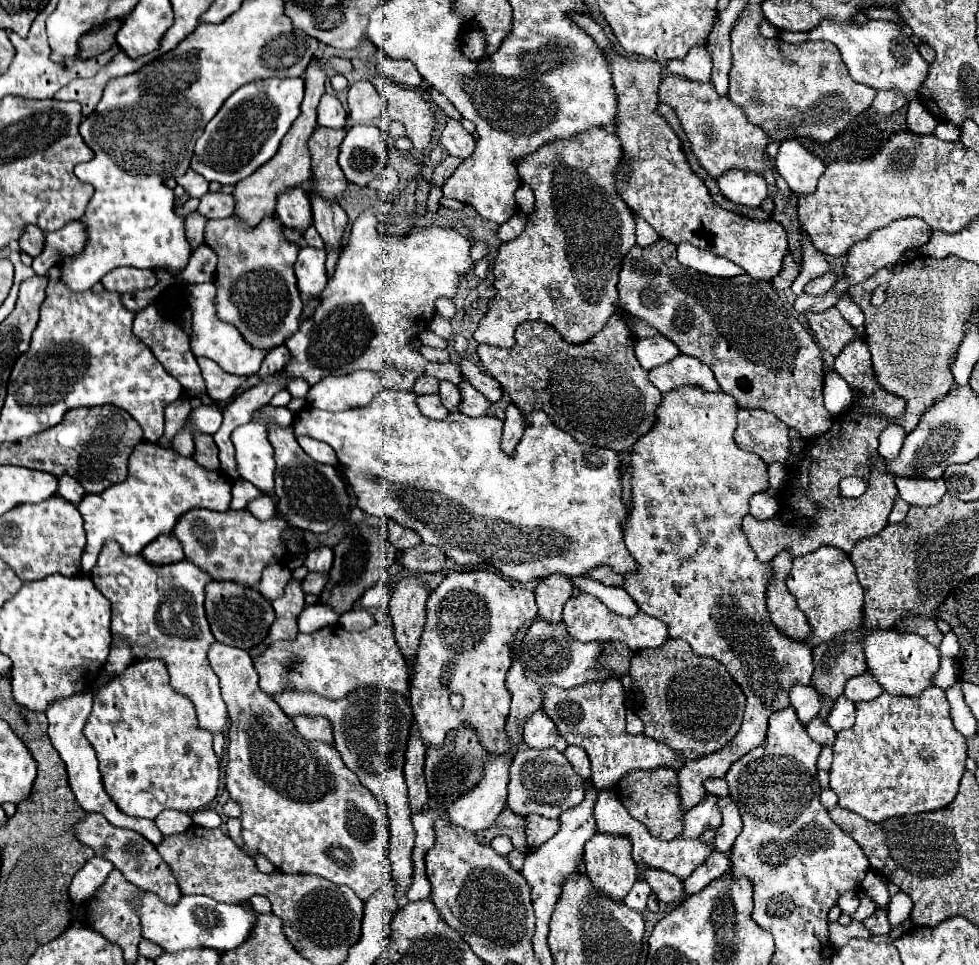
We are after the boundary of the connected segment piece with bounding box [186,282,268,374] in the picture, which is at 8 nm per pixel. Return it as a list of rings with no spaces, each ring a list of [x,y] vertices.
[[[204,282],[204,284],[192,284],[186,286],[188,290],[188,306],[194,312],[194,322],[192,322],[192,332],[194,332],[194,340],[190,342],[194,356],[206,356],[214,362],[218,362],[218,366],[228,372],[228,374],[256,374],[262,366],[262,360],[266,358],[268,350],[260,350],[250,346],[242,334],[236,330],[236,326],[222,322],[216,316],[216,306],[214,306],[214,298],[216,298],[216,286],[214,282]]]

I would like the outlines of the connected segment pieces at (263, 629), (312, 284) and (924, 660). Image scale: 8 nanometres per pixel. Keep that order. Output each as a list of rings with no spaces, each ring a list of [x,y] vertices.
[[[214,580],[206,586],[206,618],[218,642],[226,646],[238,646],[242,650],[252,650],[268,636],[268,630],[274,622],[274,608],[258,590],[228,580]]]
[[[304,246],[300,250],[294,270],[296,270],[302,300],[312,300],[324,290],[326,280],[328,280],[324,262],[326,262],[324,250],[310,248],[310,246]]]
[[[874,630],[864,638],[864,654],[870,674],[880,682],[888,694],[896,696],[918,696],[922,690],[932,686],[932,676],[940,666],[940,652],[918,634],[910,632],[880,632]]]

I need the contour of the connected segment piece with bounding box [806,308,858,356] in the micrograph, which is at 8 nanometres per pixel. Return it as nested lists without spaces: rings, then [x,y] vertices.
[[[828,308],[824,312],[808,312],[806,322],[816,334],[818,344],[832,356],[838,356],[848,342],[858,338],[856,330],[842,318],[838,308]]]

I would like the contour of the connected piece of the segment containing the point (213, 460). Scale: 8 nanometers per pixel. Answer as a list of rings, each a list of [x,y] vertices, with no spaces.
[[[196,432],[194,436],[194,444],[196,444],[196,452],[194,452],[194,460],[204,466],[206,470],[218,470],[220,462],[218,462],[218,450],[216,444],[212,440],[210,434],[200,434]]]

